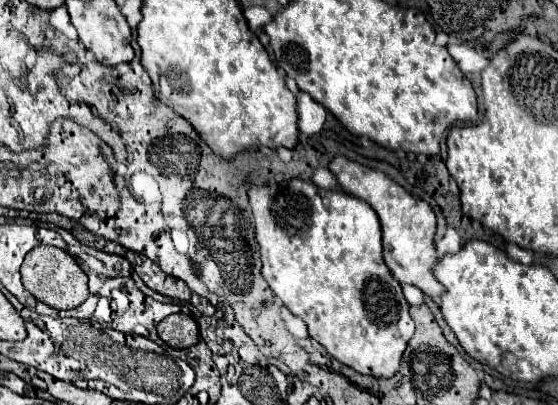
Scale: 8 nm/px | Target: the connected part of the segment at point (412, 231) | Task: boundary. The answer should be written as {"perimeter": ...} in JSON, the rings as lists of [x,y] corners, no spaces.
{"perimeter":[[[335,156],[329,164],[329,170],[335,174],[341,190],[355,198],[365,200],[381,220],[383,228],[383,260],[389,266],[391,274],[401,284],[417,286],[425,296],[437,300],[443,296],[445,286],[433,276],[433,268],[439,260],[433,238],[437,230],[437,220],[431,206],[423,200],[415,200],[405,192],[397,182],[379,170],[371,170],[359,162],[347,160],[345,156]]]}

